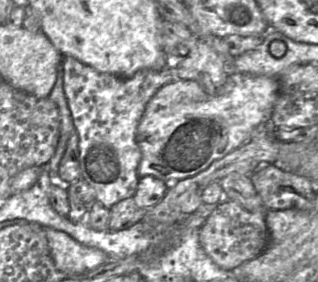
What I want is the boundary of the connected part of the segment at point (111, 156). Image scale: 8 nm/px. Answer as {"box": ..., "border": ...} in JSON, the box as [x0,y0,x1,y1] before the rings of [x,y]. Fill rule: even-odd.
{"box":[61,56,175,209],"border":[[[63,56],[61,66],[63,90],[78,135],[80,179],[95,190],[96,201],[110,209],[117,202],[136,193],[141,160],[141,151],[136,140],[137,128],[150,99],[158,90],[175,80],[174,71],[166,65],[159,70],[142,69],[131,77],[121,77],[100,73],[70,56]]]}

